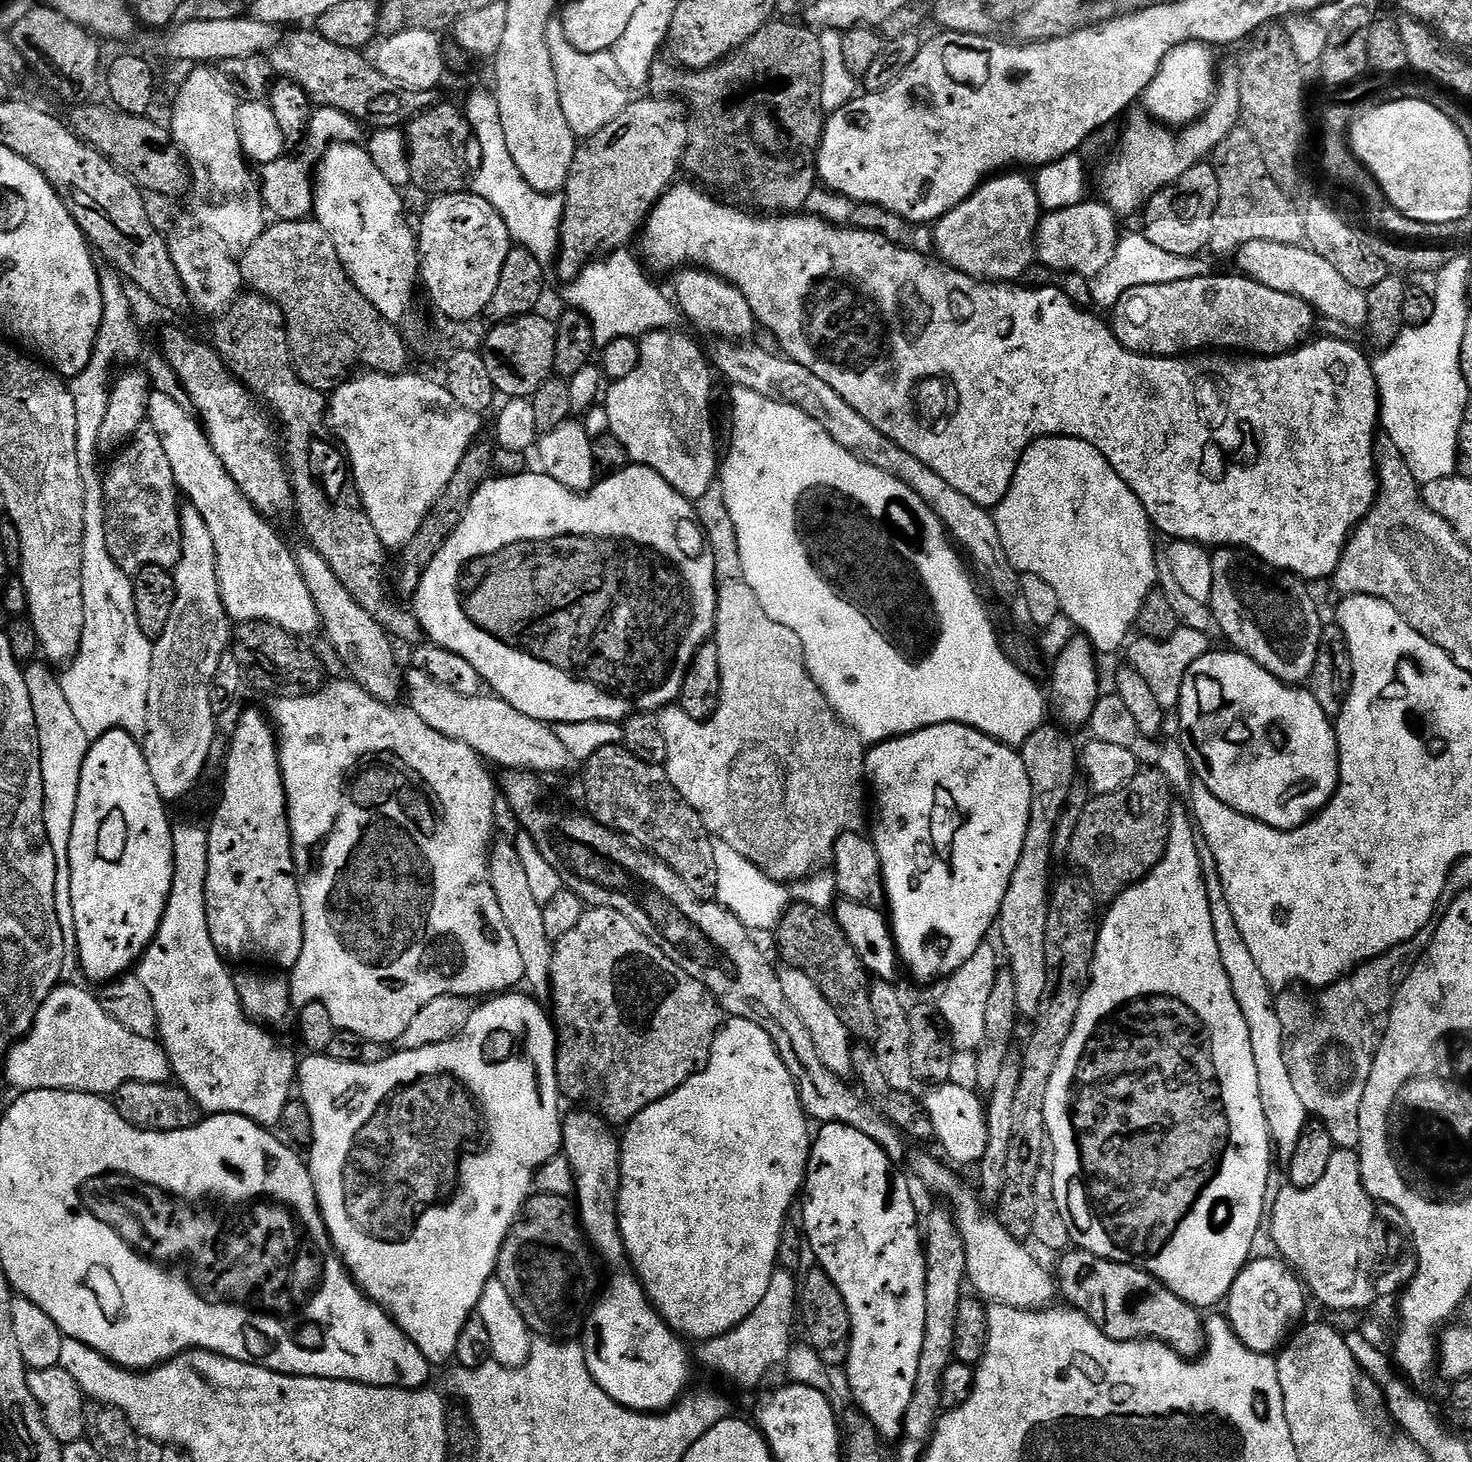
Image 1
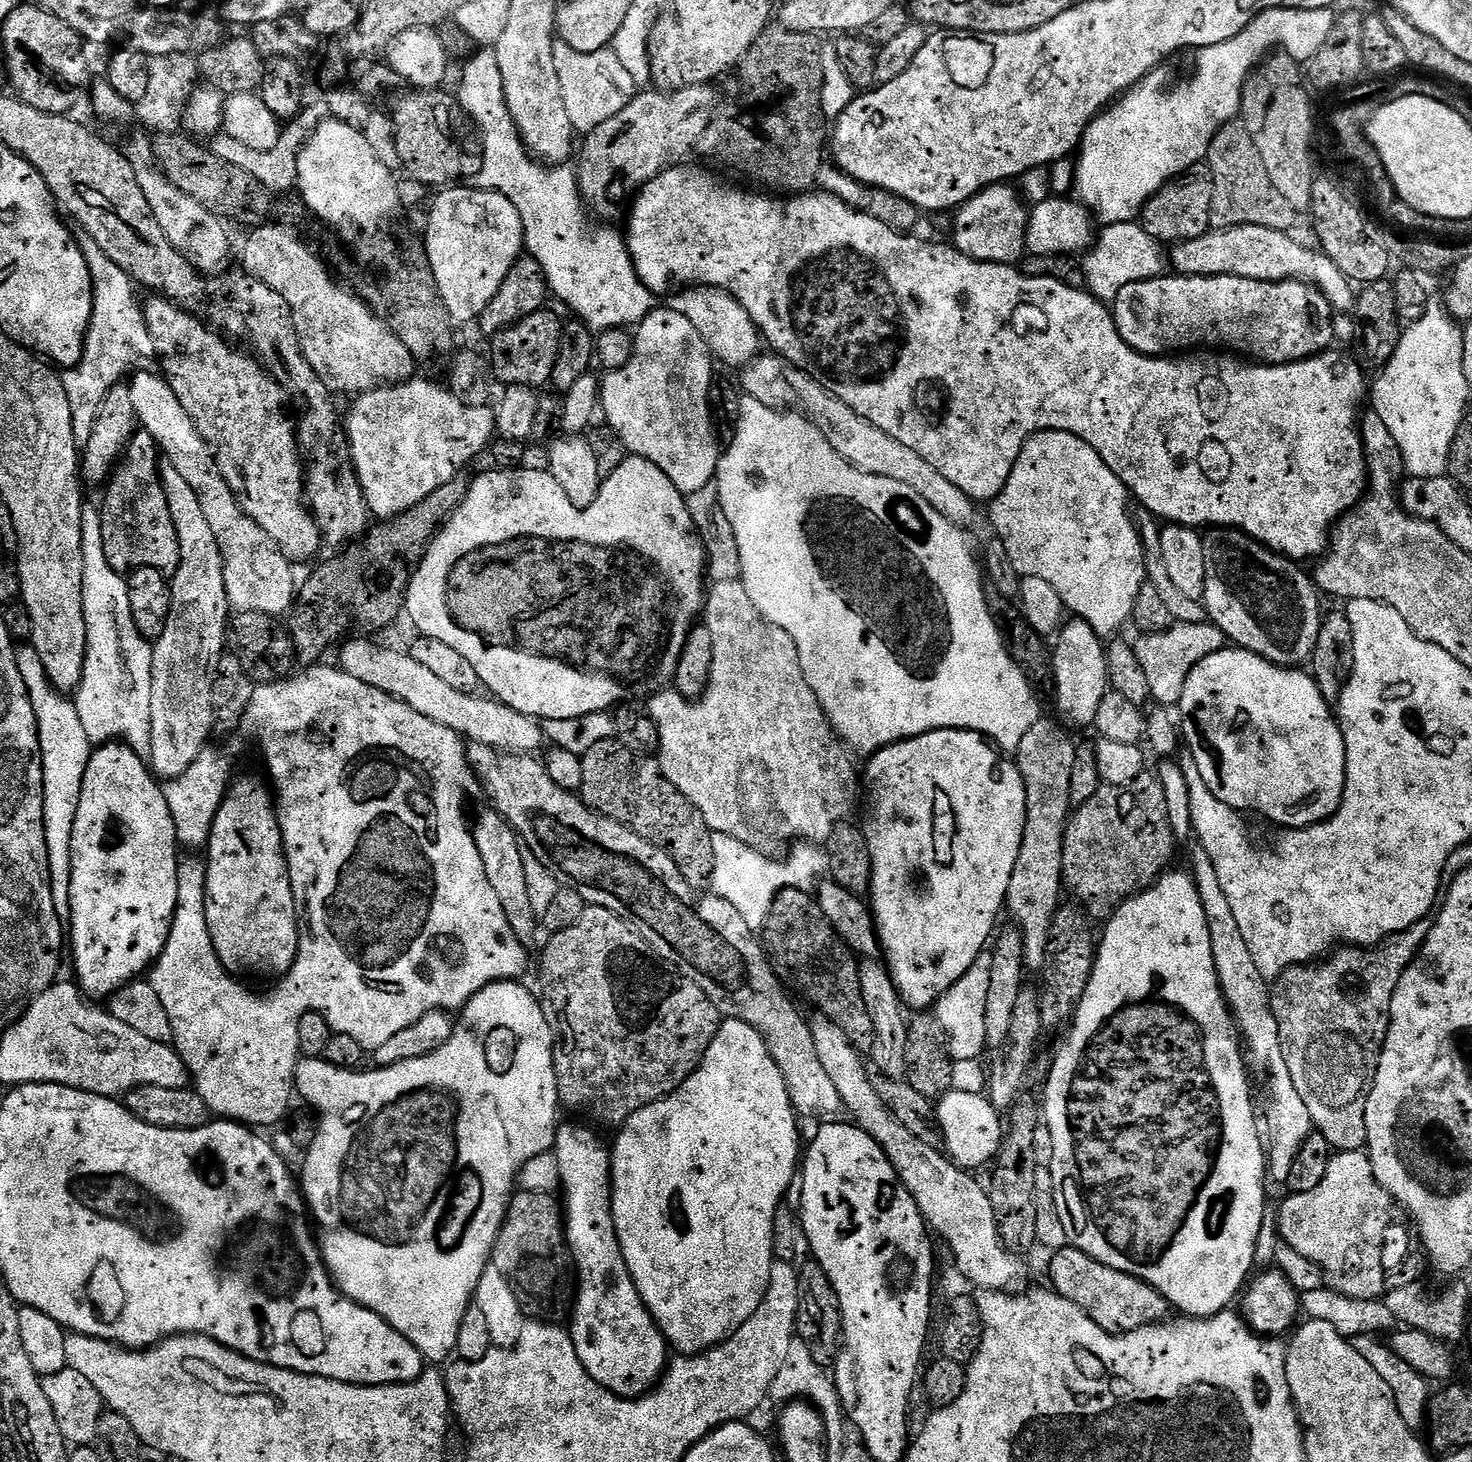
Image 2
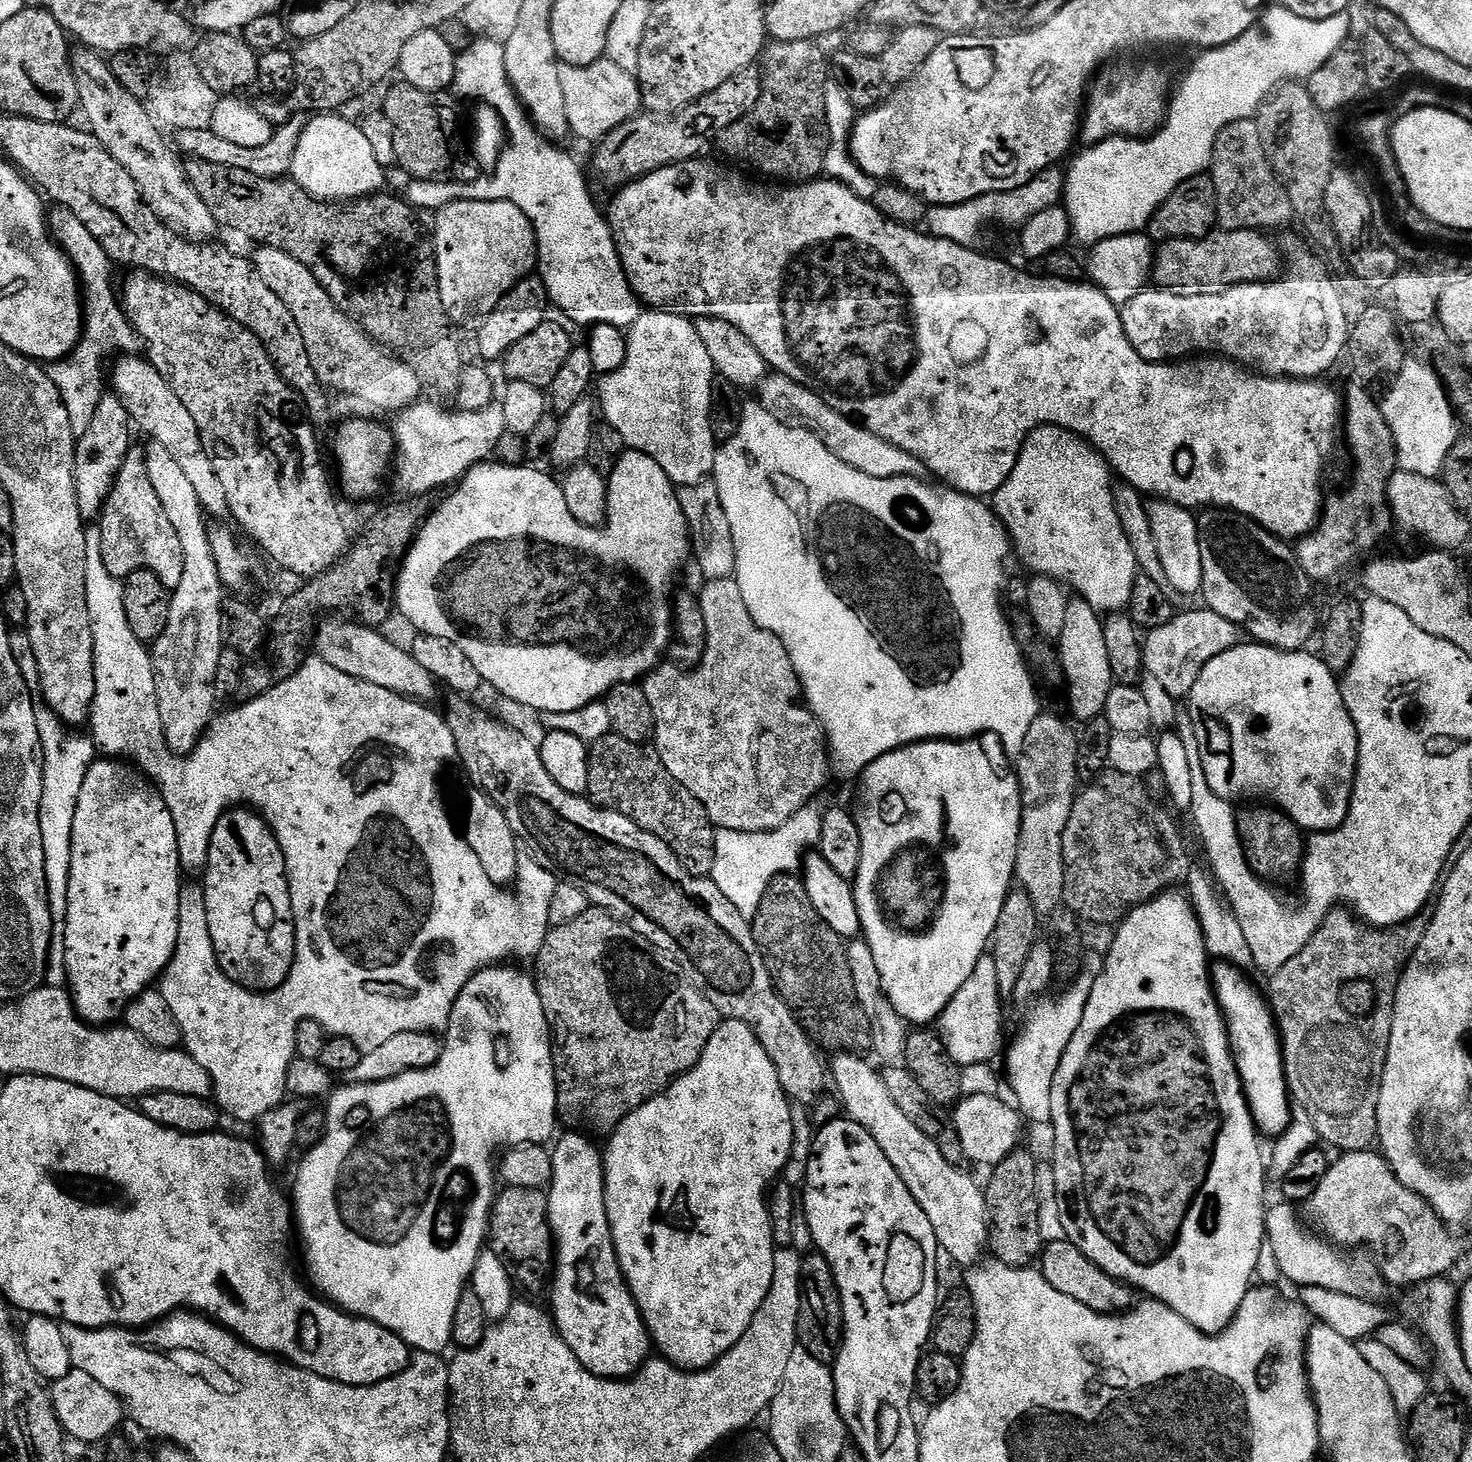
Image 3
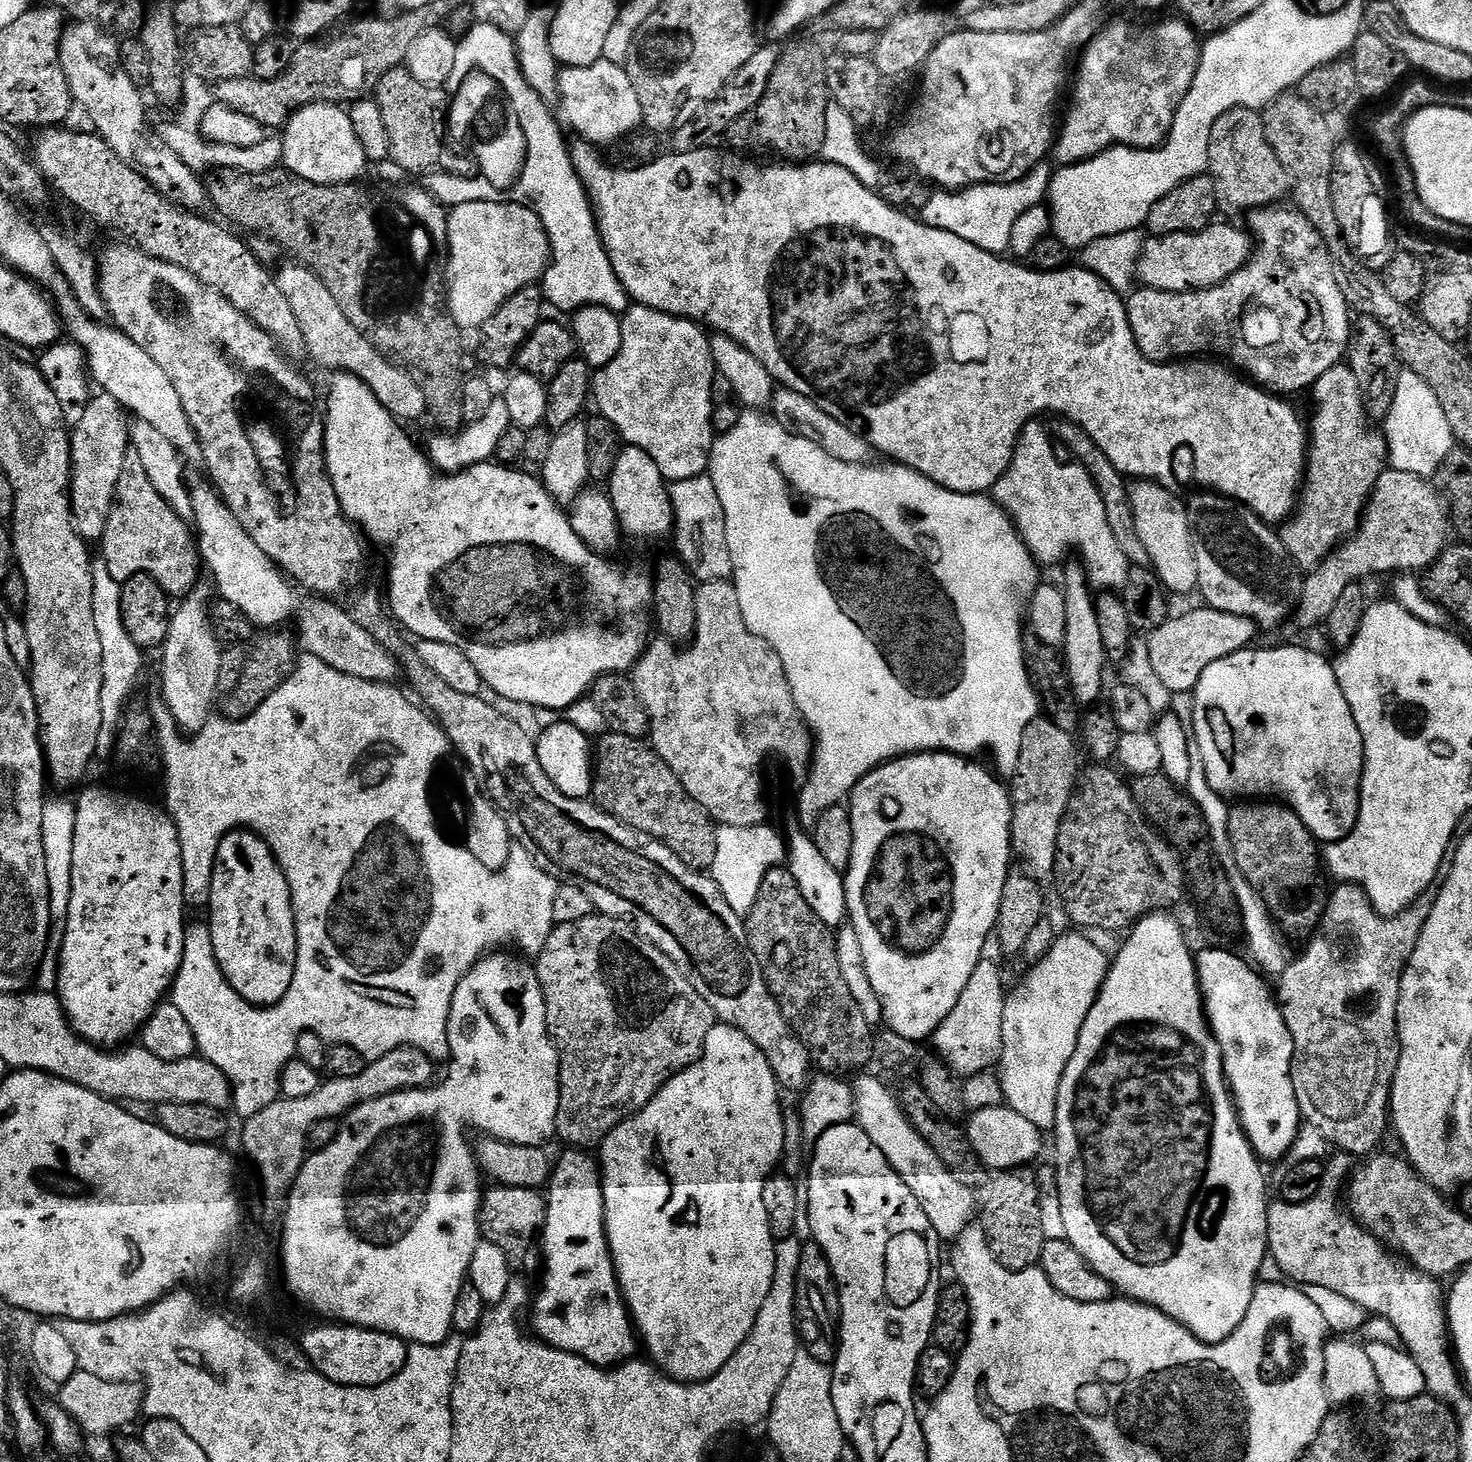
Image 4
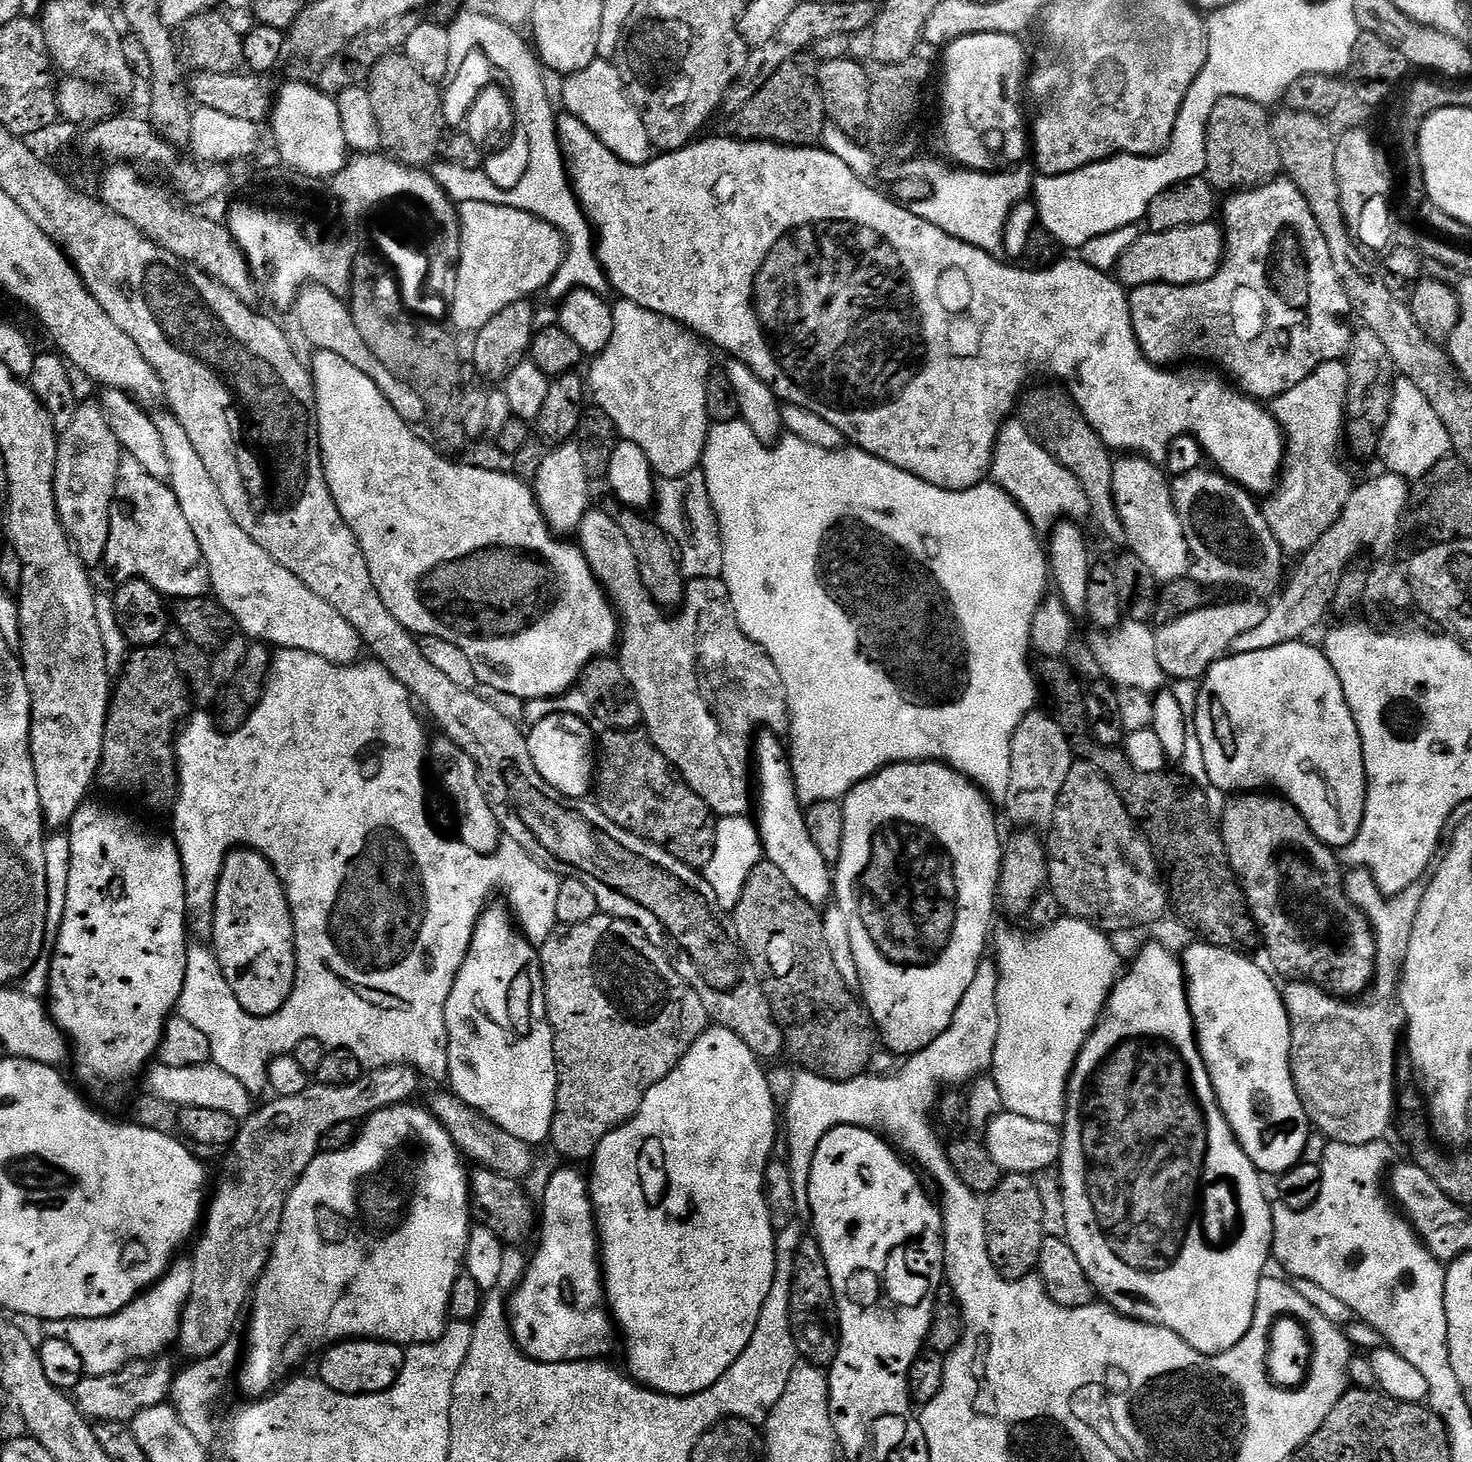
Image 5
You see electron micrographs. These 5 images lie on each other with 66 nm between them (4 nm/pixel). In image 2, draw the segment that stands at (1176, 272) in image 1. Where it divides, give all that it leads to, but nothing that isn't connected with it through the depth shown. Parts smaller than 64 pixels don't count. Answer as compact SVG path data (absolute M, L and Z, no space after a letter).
M1132 221L1110 224L1102 231L1104 232L1101 236L1099 233L1093 249L1085 255L1086 260L1083 259L1082 262L1085 285L1096 299L1111 304L1126 286L1163 275L1166 268L1163 245L1152 235L1146 234L1141 223Z

